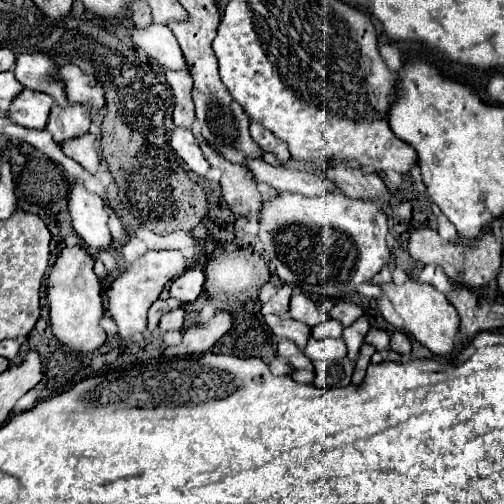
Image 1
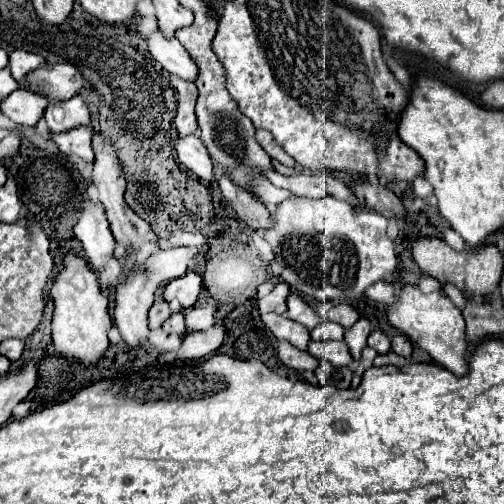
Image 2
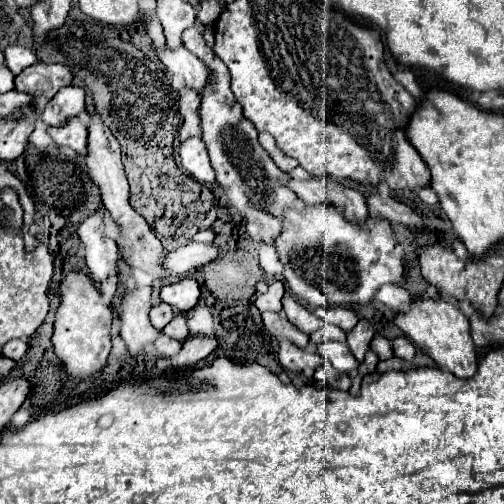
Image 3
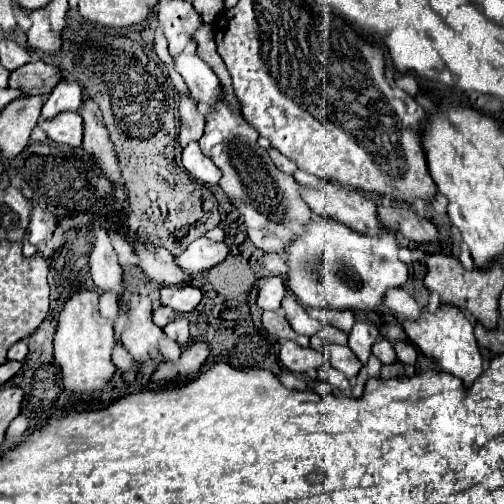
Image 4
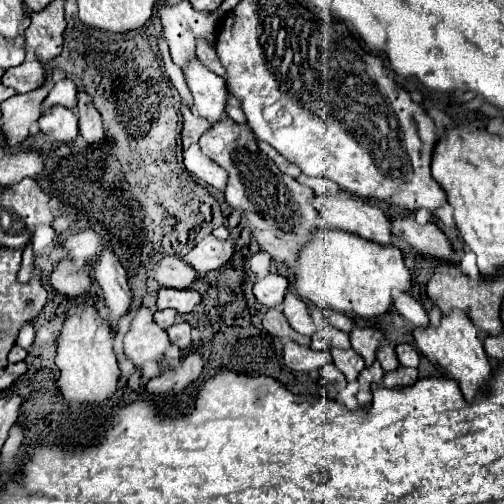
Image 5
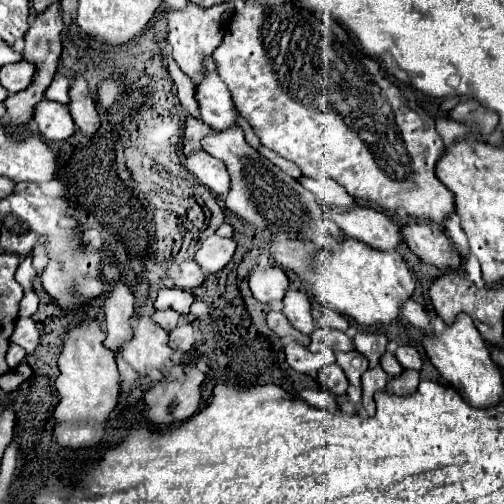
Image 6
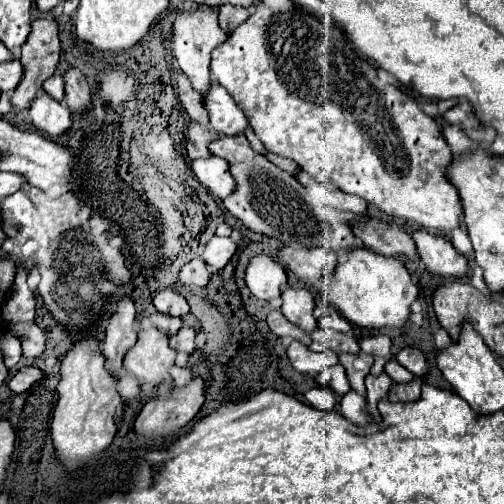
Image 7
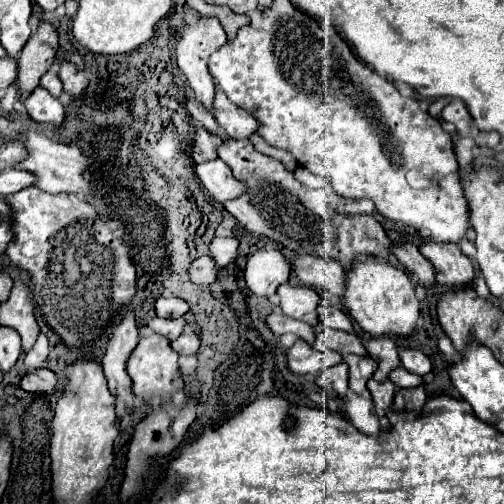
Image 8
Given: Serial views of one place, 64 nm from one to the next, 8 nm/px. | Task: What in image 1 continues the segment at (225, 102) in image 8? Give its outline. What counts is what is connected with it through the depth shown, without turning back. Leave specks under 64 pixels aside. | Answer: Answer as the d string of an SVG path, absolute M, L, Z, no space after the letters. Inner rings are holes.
M150 24L146 28L134 26L132 40L138 48L142 48L150 58L160 62L164 68L188 70L188 66L184 64L184 56L180 56L180 46L168 26L164 24Z

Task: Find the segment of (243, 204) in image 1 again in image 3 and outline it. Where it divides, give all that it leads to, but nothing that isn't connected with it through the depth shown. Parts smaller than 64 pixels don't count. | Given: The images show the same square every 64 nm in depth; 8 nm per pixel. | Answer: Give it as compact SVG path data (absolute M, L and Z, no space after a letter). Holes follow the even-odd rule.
M252 204L248 206L246 220L248 220L248 226L250 226L250 236L254 240L262 240L262 242L268 242L268 244L272 244L272 240L278 236L280 228L282 228L282 222L276 216L272 216L264 210L258 210Z

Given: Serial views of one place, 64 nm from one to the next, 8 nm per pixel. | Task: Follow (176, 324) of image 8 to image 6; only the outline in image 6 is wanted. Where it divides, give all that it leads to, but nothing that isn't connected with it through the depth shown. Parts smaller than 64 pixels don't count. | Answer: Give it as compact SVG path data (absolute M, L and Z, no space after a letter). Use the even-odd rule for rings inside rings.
M164 310L164 312L154 312L154 316L152 316L152 320L156 322L156 324L160 324L166 332L170 332L176 324L178 324L178 314L174 312L174 310Z

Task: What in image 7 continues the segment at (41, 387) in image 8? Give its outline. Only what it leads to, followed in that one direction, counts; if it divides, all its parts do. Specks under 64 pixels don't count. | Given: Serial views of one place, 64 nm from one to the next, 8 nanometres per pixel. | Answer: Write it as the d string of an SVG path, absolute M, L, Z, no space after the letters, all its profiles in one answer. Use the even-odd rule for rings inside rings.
M24 366L20 368L8 382L6 386L12 390L12 392L26 392L32 384L36 384L38 380L42 380L44 374L42 370L38 370L36 366Z

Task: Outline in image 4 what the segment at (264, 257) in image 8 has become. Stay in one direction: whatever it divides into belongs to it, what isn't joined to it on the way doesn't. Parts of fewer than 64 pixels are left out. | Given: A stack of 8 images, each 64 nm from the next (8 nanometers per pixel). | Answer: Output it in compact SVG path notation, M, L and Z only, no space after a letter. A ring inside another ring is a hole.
M268 276L264 278L264 286L258 290L258 306L262 310L278 310L280 302L284 298L284 280L276 278L276 276Z

